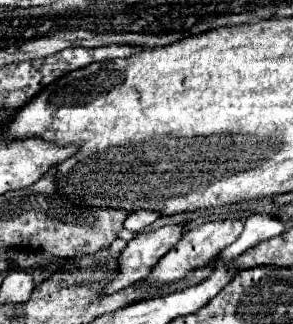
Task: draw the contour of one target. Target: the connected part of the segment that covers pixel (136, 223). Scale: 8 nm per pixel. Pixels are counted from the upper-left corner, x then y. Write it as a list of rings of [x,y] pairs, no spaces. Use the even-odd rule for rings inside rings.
[[[144,209],[134,211],[134,213],[130,213],[128,219],[124,221],[124,229],[128,229],[128,231],[142,231],[142,229],[146,229],[150,223],[154,223],[158,217],[160,217],[160,215],[154,213],[154,211],[144,211]]]

